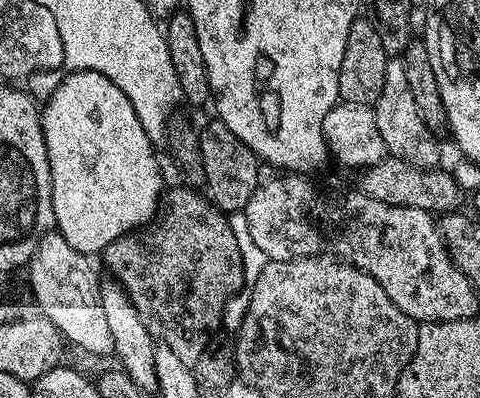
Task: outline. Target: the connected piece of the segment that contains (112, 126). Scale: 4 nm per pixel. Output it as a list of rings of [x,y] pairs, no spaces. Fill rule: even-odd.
[[[74,70],[64,75],[66,78],[56,83],[54,92],[48,99],[43,102],[41,110],[41,127],[45,133],[45,143],[47,144],[47,160],[51,168],[51,184],[53,185],[53,221],[55,223],[56,233],[71,244],[80,254],[86,256],[100,255],[101,251],[111,244],[111,240],[119,240],[126,237],[136,226],[145,226],[153,218],[153,213],[157,210],[157,205],[161,206],[163,202],[163,189],[161,190],[161,166],[157,163],[157,154],[153,151],[155,146],[154,139],[149,137],[149,133],[143,128],[131,100],[122,90],[113,83],[107,76],[99,72],[90,70]]]

